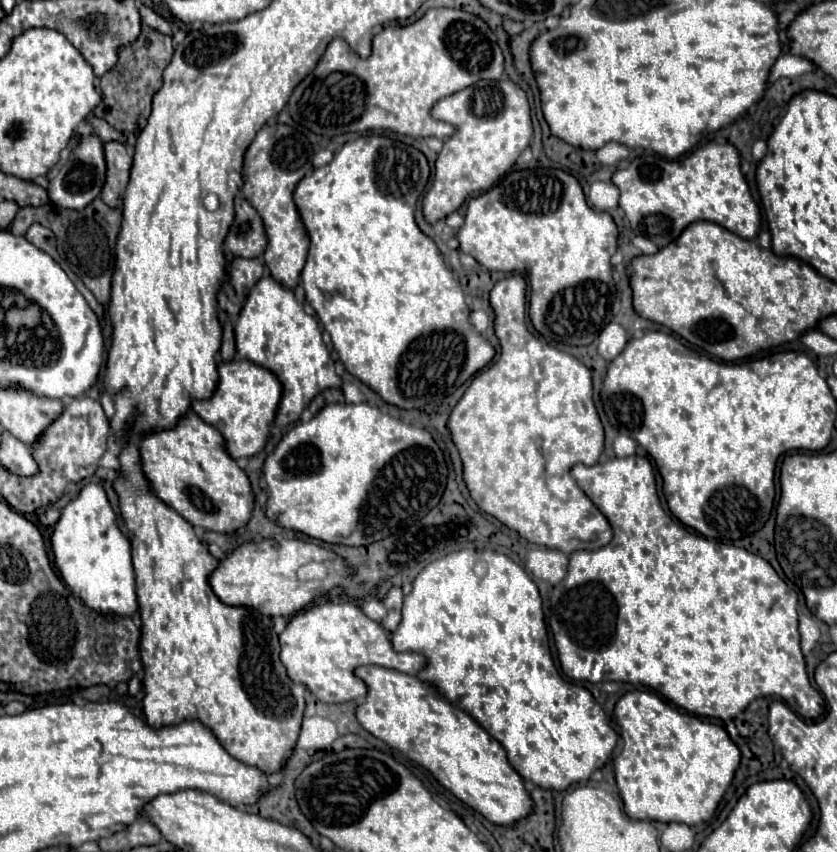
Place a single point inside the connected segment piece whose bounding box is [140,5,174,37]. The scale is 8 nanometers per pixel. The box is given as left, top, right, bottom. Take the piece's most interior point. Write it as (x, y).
(149, 17)

